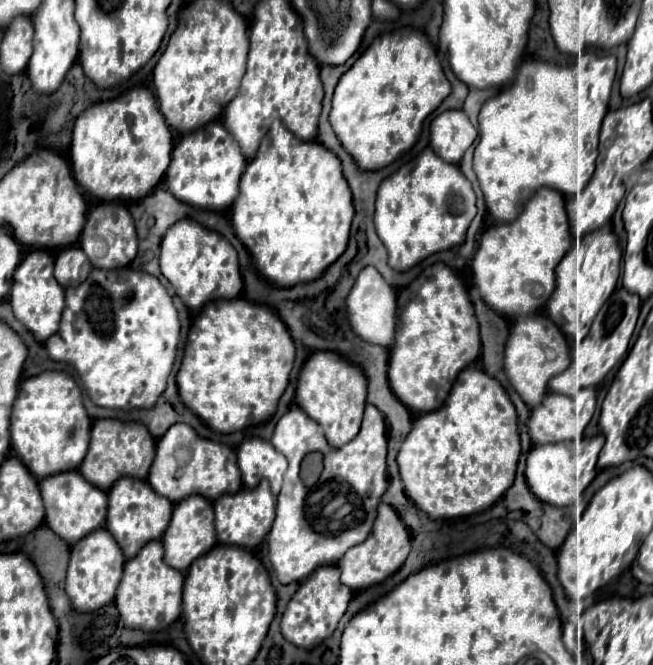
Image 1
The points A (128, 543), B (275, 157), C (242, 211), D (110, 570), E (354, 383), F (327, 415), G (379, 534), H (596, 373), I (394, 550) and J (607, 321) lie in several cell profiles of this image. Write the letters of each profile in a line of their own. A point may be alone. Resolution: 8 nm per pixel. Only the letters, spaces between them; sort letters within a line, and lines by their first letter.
A
B C
D
E F
G I
H J

